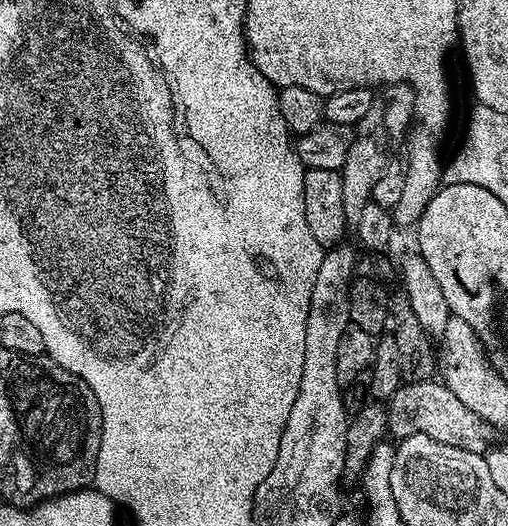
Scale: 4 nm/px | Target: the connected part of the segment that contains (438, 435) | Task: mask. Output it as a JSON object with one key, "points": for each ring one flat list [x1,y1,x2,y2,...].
{"points":[[441,381,429,383,407,383,396,389,396,393,388,400,386,425,389,434,401,441,409,435,432,437,432,441,440,441,444,445,452,445,456,449,468,449,472,453,485,456,491,446,491,428,482,422,468,405,464,405]]}

